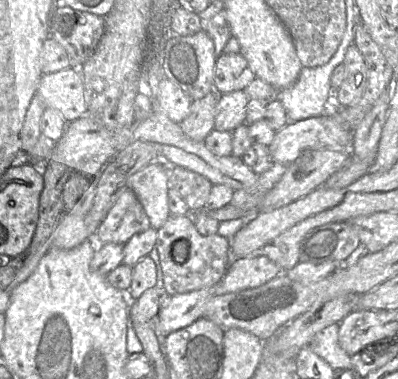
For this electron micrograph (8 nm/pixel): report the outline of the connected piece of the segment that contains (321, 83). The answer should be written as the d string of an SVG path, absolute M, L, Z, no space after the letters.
M347 16L344 36L333 57L325 65L311 68L303 67L297 80L290 87L278 91L276 100L282 103L289 122L321 116L326 114L327 110L336 110L337 104L334 102L331 76L334 69L343 63L348 47L354 44L354 35L354 16Z

